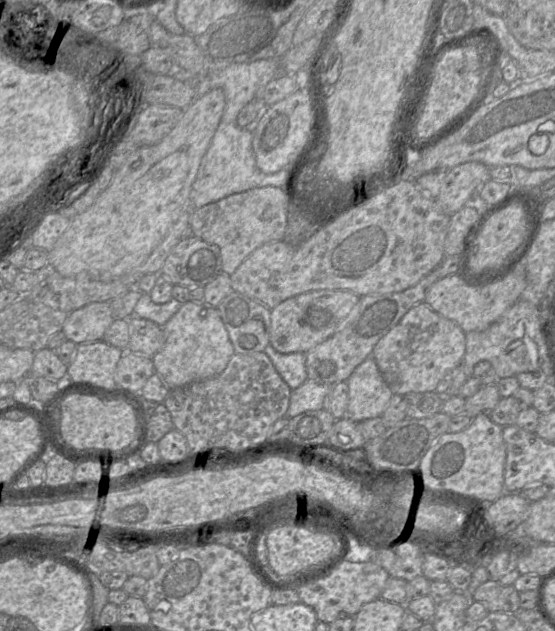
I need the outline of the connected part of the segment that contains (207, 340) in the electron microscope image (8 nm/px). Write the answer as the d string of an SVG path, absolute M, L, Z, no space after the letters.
M187 301L163 326L165 342L153 357L155 373L172 390L218 376L235 354L217 308L205 302Z

